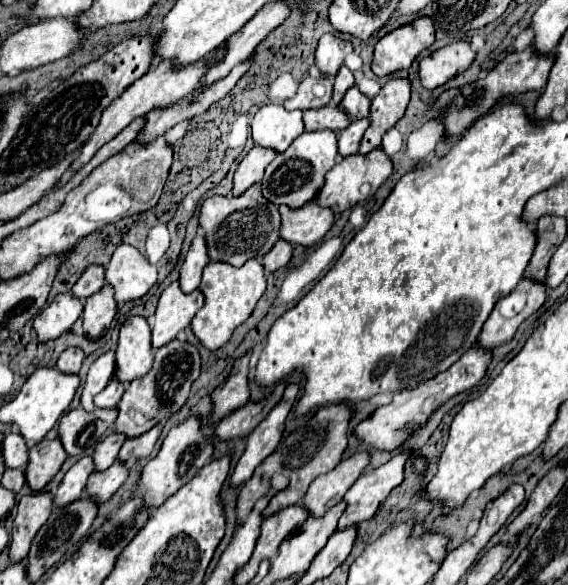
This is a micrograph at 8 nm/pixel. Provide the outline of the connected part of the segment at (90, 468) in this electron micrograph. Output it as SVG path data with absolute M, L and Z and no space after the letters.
M91 455L79 459L63 477L63 481L55 493L55 505L63 507L63 505L79 499L83 493L83 487L87 487L87 479L93 471L95 471L95 463L91 463Z

